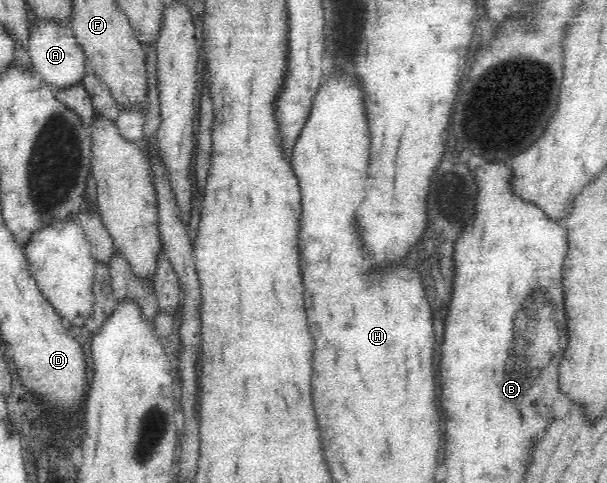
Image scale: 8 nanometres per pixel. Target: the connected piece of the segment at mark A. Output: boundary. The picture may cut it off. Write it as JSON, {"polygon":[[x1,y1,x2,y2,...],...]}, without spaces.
{"polygon":[[35,16,29,22,29,47,28,53,32,61,32,67,39,72,39,75,47,80,51,88,63,91,71,85,81,83,86,73,87,57,81,46,77,43,74,34,67,33,67,24,59,21,51,21]]}

